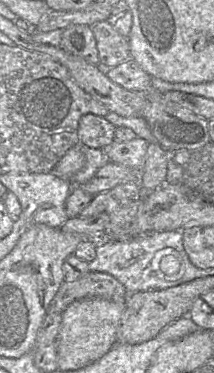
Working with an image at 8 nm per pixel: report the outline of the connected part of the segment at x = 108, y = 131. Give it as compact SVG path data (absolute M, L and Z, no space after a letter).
M85 114L81 116L78 124L80 144L105 150L115 140L115 129L105 117Z

